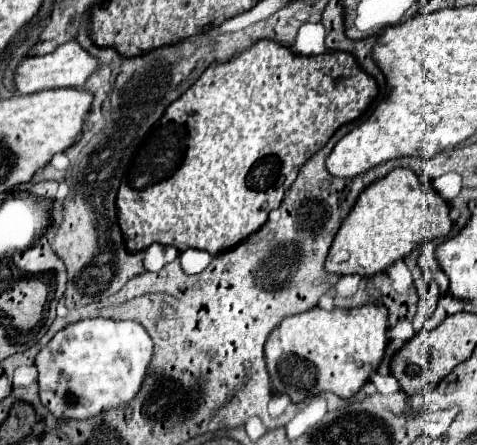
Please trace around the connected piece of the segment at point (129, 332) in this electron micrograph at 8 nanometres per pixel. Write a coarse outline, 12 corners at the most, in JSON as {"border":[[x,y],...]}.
{"border":[[104,317],[60,329],[36,355],[60,421],[126,407],[154,343]]}

